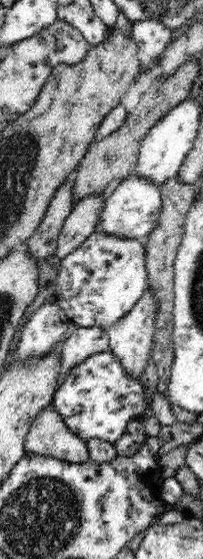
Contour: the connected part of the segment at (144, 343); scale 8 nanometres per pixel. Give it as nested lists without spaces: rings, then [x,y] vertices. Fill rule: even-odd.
[[[147,289],[142,295],[142,298],[136,302],[130,314],[126,314],[126,318],[122,318],[118,324],[105,328],[105,332],[109,337],[109,353],[114,354],[118,358],[124,373],[135,380],[141,382],[141,377],[144,375],[145,368],[151,360],[151,352],[153,350],[153,337],[155,334],[155,306],[154,295],[152,291]]]

